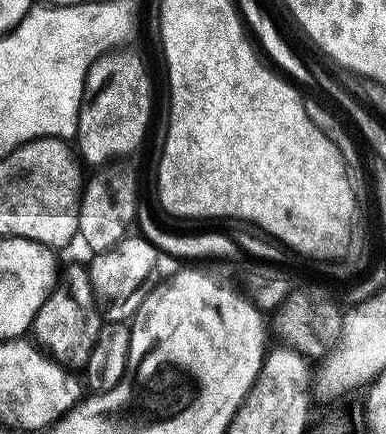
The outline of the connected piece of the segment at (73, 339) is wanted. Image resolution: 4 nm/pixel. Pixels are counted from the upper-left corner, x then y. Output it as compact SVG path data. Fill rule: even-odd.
M73 263L66 271L64 268L60 272L57 286L47 297L47 301L43 301L39 313L33 318L31 335L36 346L53 362L65 369L85 369L92 350L95 349L102 324L102 312L93 301L88 266L81 264L80 267L79 264Z

